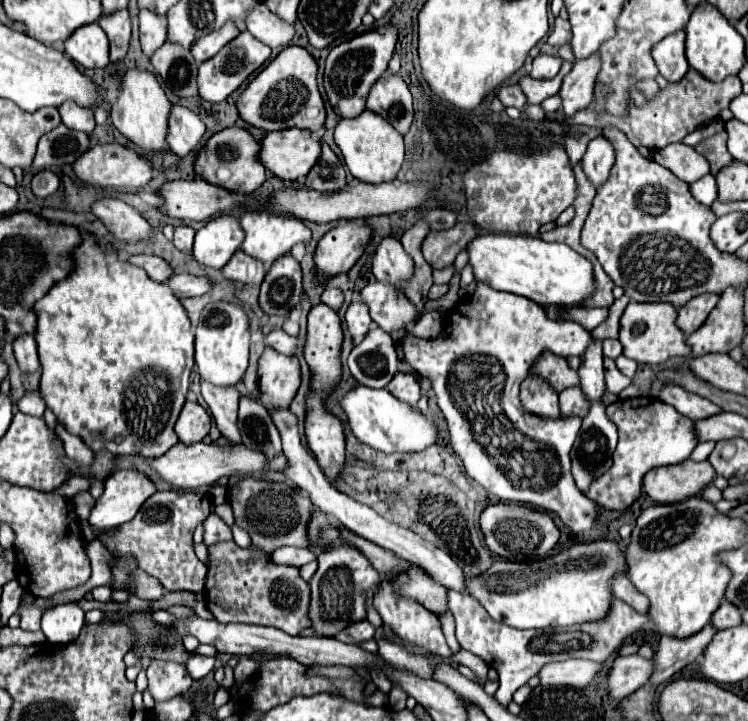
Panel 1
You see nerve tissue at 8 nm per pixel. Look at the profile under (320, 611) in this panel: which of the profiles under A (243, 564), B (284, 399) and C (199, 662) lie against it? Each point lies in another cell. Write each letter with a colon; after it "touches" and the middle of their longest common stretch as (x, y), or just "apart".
A: touches (309, 604)
B: apart
C: apart

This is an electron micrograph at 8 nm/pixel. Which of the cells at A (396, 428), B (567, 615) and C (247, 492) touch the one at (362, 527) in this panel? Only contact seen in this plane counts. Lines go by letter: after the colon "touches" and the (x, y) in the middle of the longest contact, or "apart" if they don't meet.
A: apart
B: touches (466, 585)
C: touches (311, 501)

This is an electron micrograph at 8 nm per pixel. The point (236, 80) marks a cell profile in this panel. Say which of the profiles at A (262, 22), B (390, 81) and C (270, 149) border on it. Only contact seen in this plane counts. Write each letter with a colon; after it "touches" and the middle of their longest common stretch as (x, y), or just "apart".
A: touches (259, 39)
B: apart
C: apart

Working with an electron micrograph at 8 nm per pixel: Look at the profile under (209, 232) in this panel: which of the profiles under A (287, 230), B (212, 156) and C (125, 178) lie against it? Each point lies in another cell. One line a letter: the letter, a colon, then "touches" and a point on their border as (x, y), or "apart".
A: touches (243, 232)
B: apart
C: apart

